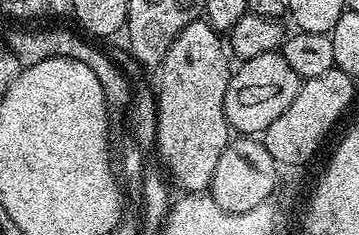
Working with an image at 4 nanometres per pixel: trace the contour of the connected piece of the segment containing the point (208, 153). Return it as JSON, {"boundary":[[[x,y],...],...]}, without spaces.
{"boundary":[[[201,18],[190,22],[174,38],[163,64],[159,65],[160,90],[158,89],[157,126],[154,152],[160,155],[162,163],[168,167],[172,175],[171,183],[181,189],[184,194],[200,194],[211,185],[214,178],[214,166],[218,166],[218,158],[222,158],[222,150],[226,150],[230,139],[228,119],[224,113],[226,86],[230,75],[228,68],[229,53],[221,33],[217,32],[207,19]]]}

